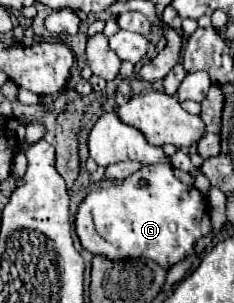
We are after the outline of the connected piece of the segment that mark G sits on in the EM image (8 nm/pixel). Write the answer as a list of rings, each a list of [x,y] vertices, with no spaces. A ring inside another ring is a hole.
[[[147,165],[141,167],[137,173],[127,177],[125,181],[117,181],[111,187],[101,187],[93,189],[85,195],[85,199],[79,203],[77,215],[75,215],[75,233],[83,245],[85,251],[93,255],[107,257],[111,261],[127,261],[127,259],[151,259],[165,271],[171,269],[173,265],[181,263],[185,257],[195,253],[195,245],[199,239],[207,237],[213,233],[213,223],[211,223],[211,207],[201,191],[197,191],[191,185],[181,183],[171,165]],[[145,179],[147,185],[141,187],[139,181]]]

